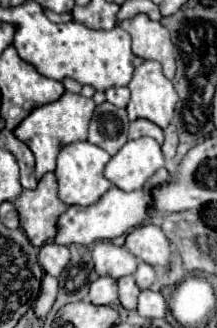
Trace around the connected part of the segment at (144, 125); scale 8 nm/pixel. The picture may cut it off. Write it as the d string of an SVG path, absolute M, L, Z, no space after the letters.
M137 119L129 125L129 139L139 139L139 137L153 137L157 143L163 143L163 129L147 119Z

